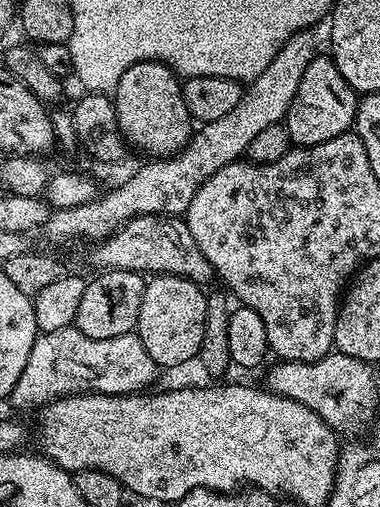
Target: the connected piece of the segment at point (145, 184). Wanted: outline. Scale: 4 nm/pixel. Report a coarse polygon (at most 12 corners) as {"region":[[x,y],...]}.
{"region":[[309,30],[289,37],[227,116],[105,196],[53,210],[53,242],[96,244],[132,218],[184,215],[251,140],[284,123]]}

